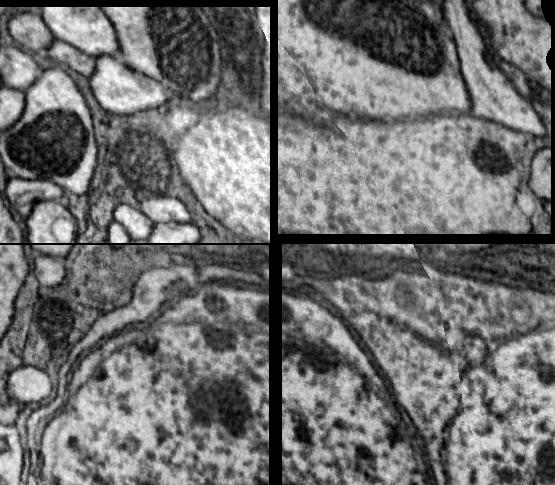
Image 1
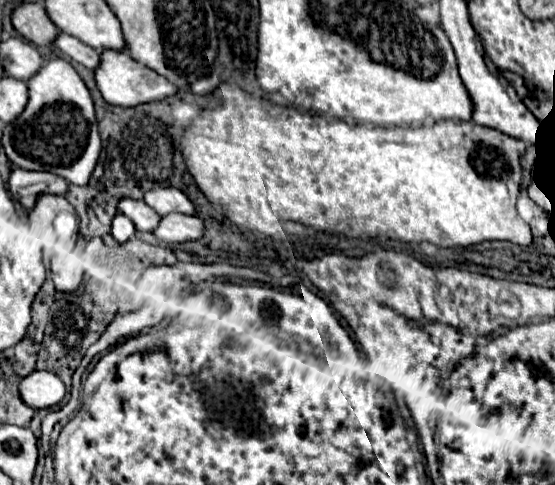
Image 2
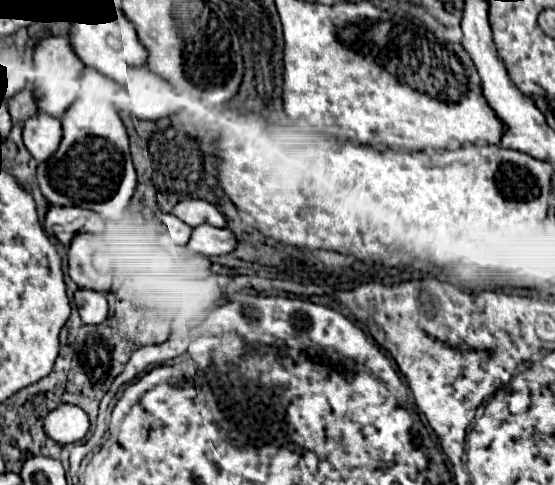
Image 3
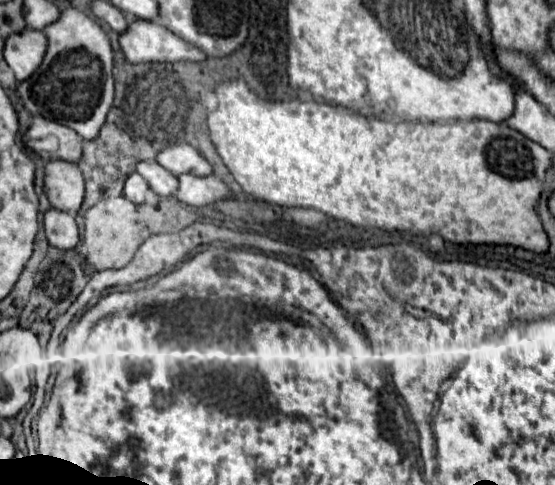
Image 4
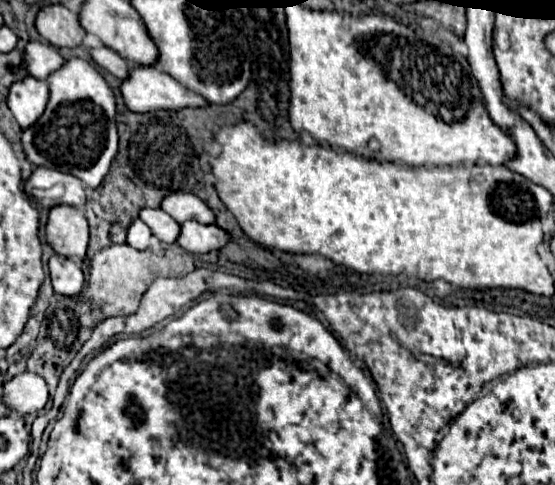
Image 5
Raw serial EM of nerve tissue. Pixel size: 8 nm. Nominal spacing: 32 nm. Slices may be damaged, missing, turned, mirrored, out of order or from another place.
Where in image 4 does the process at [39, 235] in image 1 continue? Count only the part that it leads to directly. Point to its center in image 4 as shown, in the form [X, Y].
[64, 184]

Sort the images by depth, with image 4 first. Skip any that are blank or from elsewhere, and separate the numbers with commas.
4, 5, 3, 2, 1

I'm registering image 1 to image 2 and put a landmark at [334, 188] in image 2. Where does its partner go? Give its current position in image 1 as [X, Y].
[344, 201]

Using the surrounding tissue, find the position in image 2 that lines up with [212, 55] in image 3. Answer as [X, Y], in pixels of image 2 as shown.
[197, 46]

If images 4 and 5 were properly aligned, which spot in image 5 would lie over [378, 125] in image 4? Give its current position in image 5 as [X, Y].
[383, 171]

